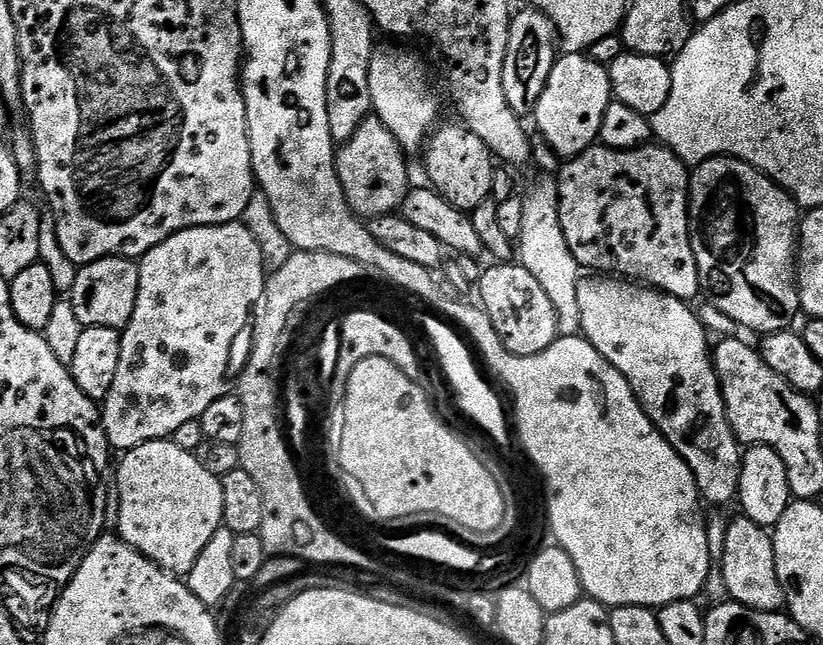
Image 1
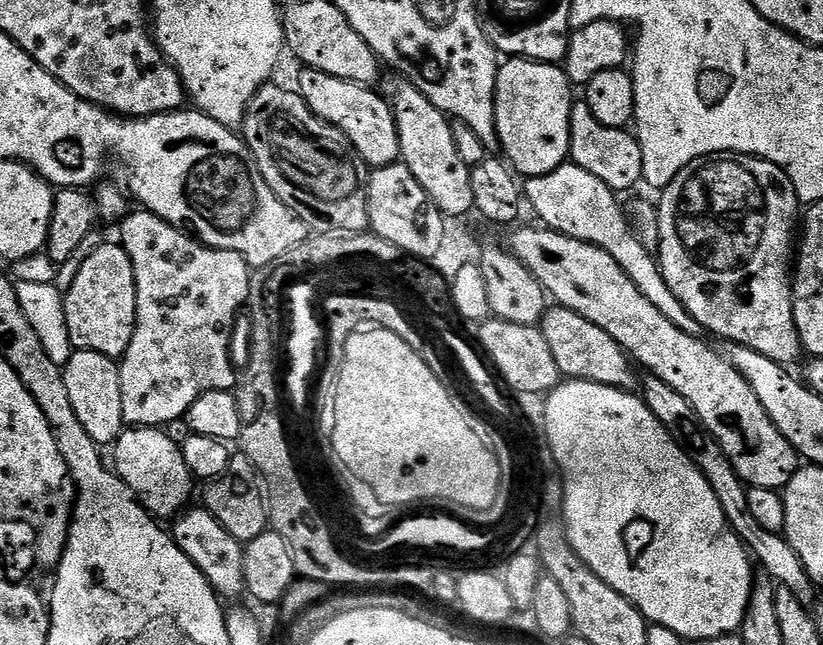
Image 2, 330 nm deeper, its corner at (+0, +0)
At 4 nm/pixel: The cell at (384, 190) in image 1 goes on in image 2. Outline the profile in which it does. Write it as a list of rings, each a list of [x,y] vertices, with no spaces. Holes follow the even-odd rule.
[[[304,68],[301,73],[298,85],[301,98],[310,106],[315,116],[330,122],[335,128],[340,128],[342,134],[350,138],[356,155],[369,169],[385,168],[400,160],[400,135],[396,115],[392,113],[391,103],[385,97],[383,100],[375,92],[375,87],[334,78],[313,68]]]

